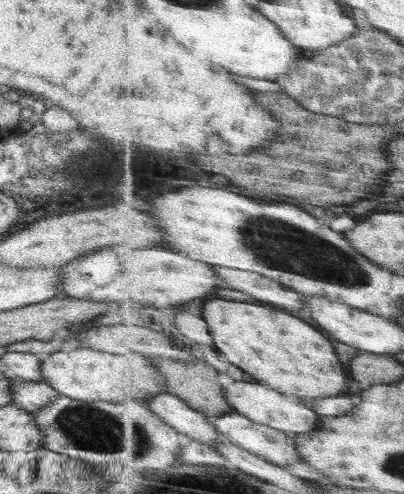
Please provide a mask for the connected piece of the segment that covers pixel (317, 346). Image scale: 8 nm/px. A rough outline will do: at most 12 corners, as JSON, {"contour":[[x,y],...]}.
{"contour":[[207,301],[223,358],[303,399],[349,393],[335,344],[283,309]]}

